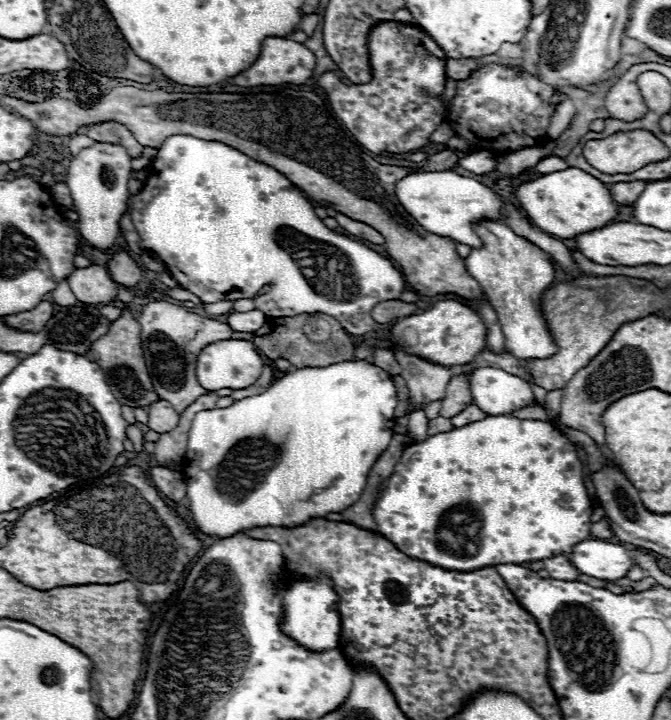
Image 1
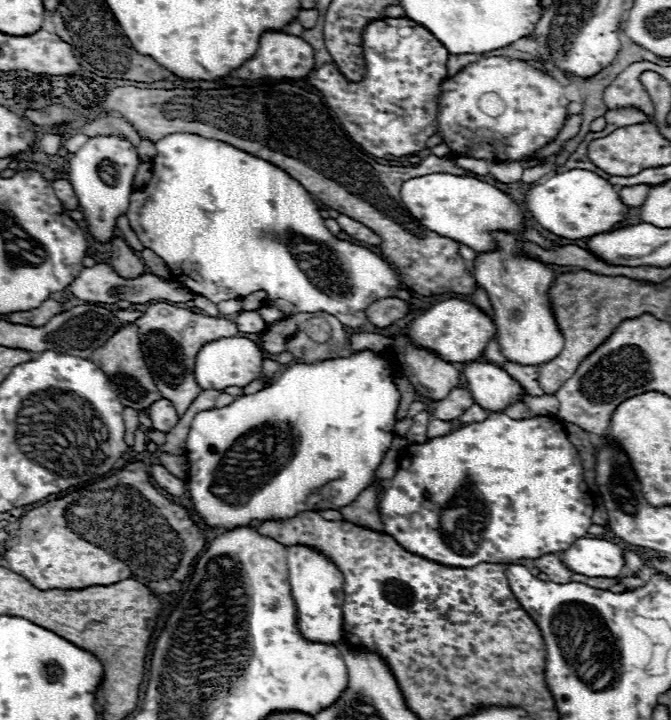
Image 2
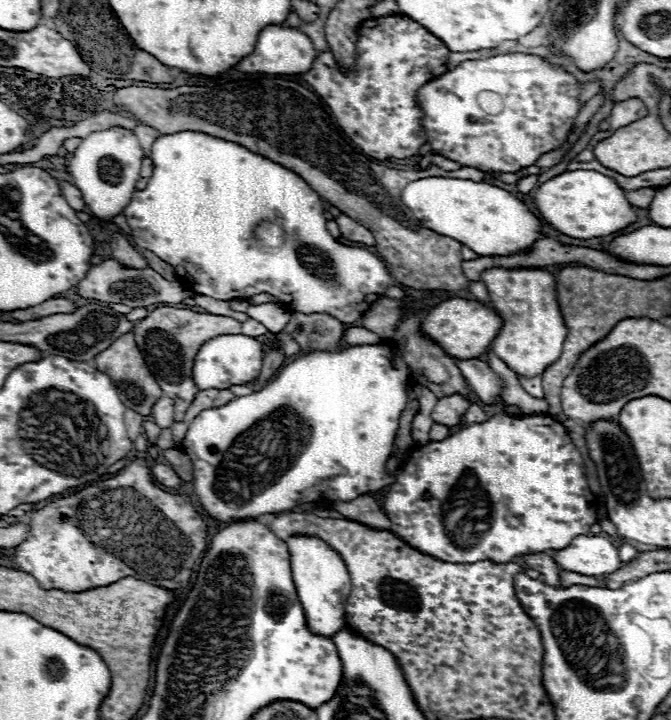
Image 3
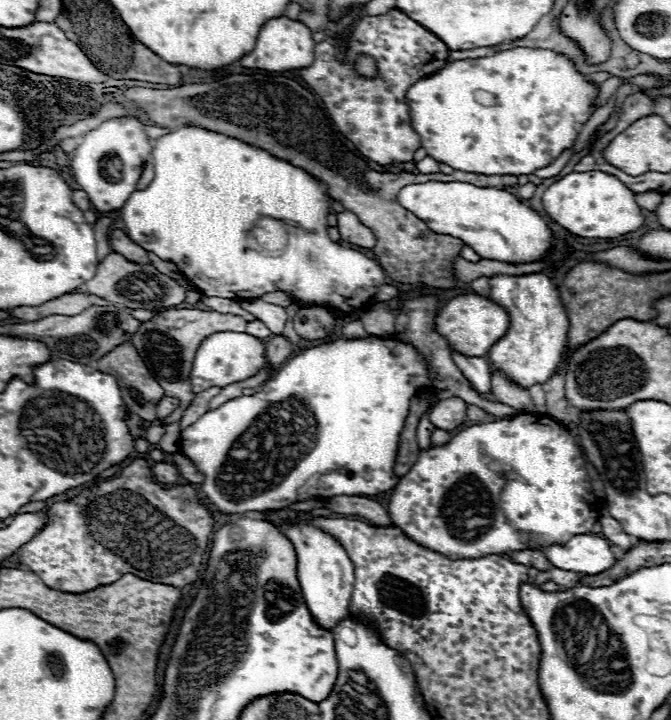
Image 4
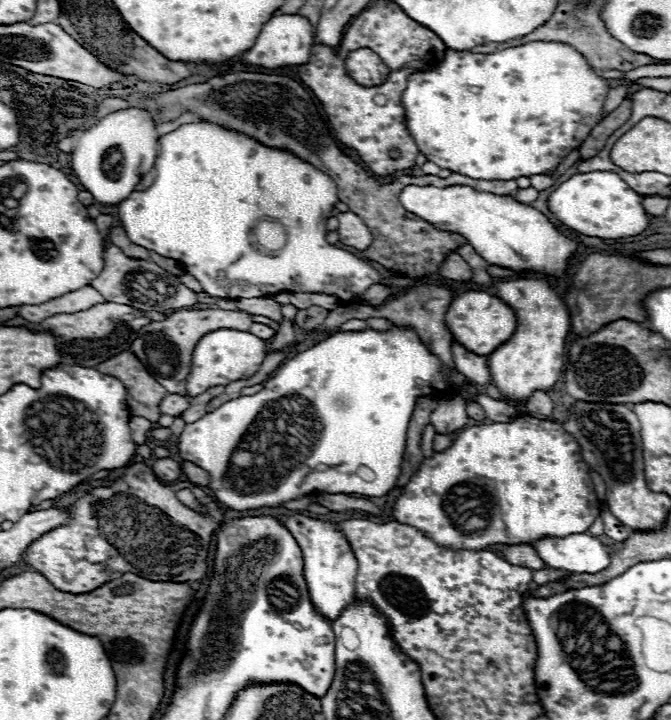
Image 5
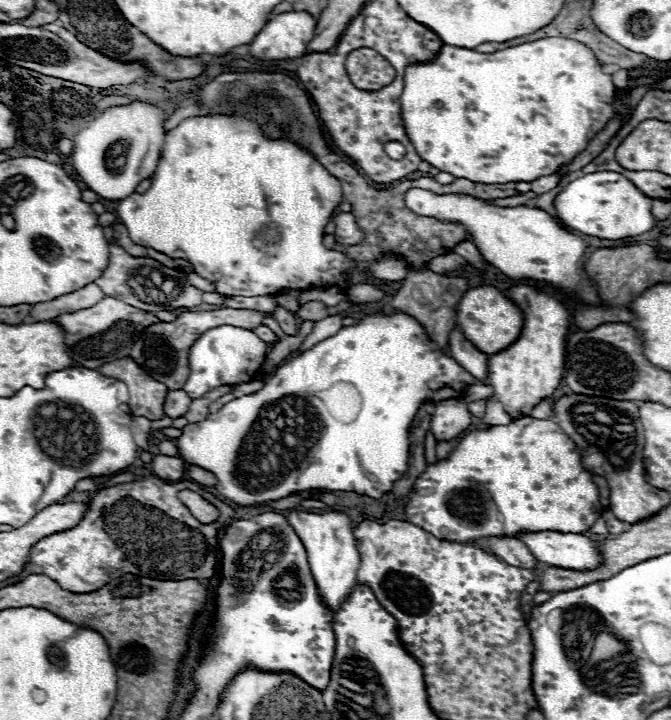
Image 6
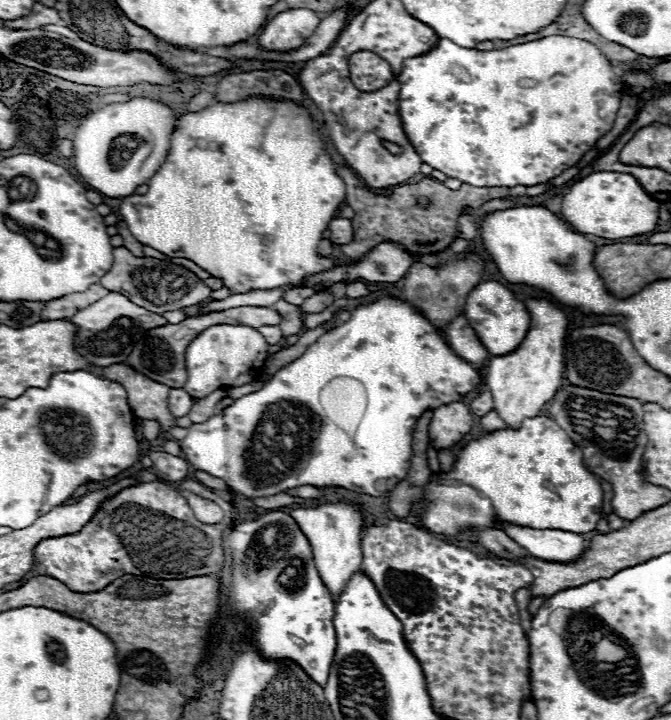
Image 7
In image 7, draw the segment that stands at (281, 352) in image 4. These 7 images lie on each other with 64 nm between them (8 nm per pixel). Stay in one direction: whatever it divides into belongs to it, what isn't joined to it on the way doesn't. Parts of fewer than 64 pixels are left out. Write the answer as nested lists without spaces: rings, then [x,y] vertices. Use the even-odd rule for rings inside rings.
[[[282,298],[272,308],[276,312],[280,312],[280,316],[282,316],[280,330],[284,332],[284,336],[292,336],[292,334],[300,334],[302,332],[304,322],[302,322],[302,310],[298,306],[294,306],[294,304],[290,304],[290,302],[286,302]]]

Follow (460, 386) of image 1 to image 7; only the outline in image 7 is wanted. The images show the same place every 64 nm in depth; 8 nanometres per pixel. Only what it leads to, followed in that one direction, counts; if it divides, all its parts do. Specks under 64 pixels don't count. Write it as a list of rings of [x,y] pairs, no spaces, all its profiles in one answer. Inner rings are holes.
[[[452,402],[434,410],[428,438],[436,450],[450,448],[472,428],[472,412],[464,402]]]

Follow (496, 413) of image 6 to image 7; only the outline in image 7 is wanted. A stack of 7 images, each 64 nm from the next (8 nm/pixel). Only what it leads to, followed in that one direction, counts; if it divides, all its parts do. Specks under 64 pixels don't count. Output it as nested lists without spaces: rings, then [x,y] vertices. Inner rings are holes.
[[[492,410],[492,412],[488,412],[486,416],[480,418],[480,428],[482,428],[484,434],[490,434],[490,432],[494,432],[494,430],[504,430],[506,424],[504,424],[504,420],[496,414],[496,410]]]

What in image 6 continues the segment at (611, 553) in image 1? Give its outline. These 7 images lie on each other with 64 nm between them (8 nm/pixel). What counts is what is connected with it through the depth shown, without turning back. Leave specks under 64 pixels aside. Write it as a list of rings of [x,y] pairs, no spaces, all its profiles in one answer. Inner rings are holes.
[[[526,532],[518,536],[520,542],[532,548],[536,560],[570,570],[588,570],[600,564],[600,554],[590,538],[584,534],[562,532]]]

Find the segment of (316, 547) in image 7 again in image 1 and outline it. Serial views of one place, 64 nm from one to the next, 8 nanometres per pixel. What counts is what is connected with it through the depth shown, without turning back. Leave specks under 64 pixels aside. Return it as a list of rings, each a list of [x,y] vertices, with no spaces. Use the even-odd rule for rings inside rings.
[[[302,576],[302,578],[292,580],[284,596],[286,616],[284,616],[282,632],[292,636],[298,644],[314,652],[336,648],[340,640],[338,602],[340,602],[340,596],[334,592],[334,584],[328,576],[318,576],[318,578]]]

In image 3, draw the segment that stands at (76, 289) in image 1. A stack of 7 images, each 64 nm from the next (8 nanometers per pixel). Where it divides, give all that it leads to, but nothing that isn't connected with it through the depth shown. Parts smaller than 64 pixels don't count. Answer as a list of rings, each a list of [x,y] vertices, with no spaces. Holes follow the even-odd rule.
[[[110,258],[104,260],[98,266],[92,266],[88,276],[78,284],[78,294],[82,298],[94,298],[100,302],[114,302],[114,304],[126,304],[130,308],[148,308],[148,306],[166,306],[166,304],[178,304],[184,298],[192,296],[192,290],[186,288],[182,282],[170,282],[162,278],[152,268],[126,268],[118,260]]]

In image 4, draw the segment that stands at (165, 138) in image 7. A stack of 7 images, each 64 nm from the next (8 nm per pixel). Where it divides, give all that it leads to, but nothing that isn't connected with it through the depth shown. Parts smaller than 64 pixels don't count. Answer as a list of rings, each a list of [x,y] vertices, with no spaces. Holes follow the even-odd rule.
[[[136,116],[112,118],[78,140],[78,148],[72,152],[70,168],[76,182],[88,194],[98,212],[112,212],[122,208],[130,194],[136,190],[140,170],[152,154],[152,140],[148,140],[144,126],[146,124]]]

